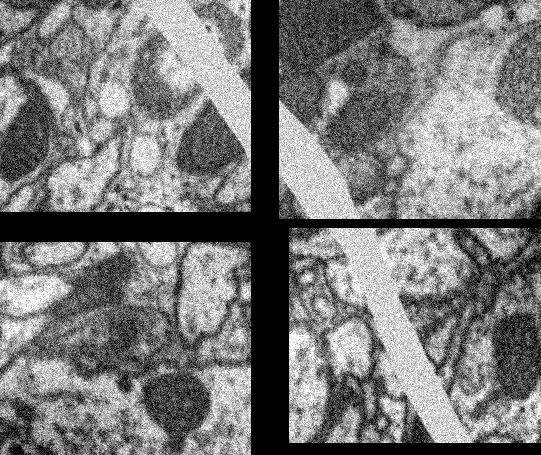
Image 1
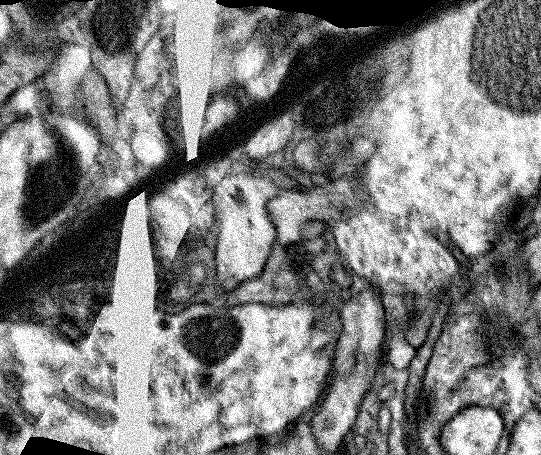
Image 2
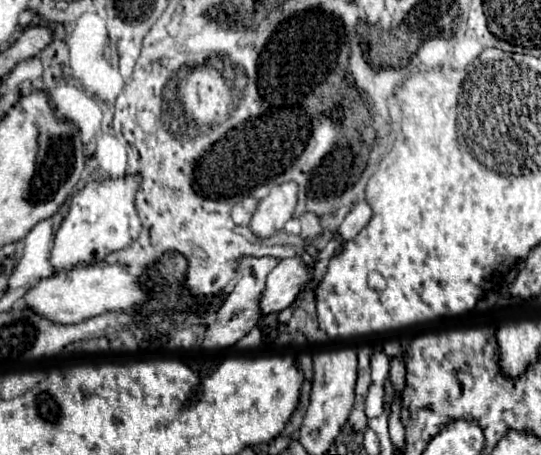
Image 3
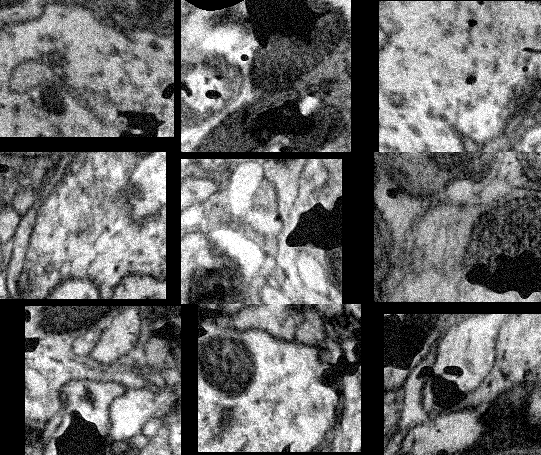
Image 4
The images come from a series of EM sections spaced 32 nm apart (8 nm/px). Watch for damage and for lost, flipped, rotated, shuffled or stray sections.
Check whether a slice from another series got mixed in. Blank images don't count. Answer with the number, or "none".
none

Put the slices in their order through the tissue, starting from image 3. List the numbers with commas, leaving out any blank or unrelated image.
3, 4, 2, 1

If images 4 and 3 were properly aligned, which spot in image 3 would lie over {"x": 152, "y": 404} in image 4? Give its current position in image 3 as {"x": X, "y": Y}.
{"x": 302, "y": 271}

